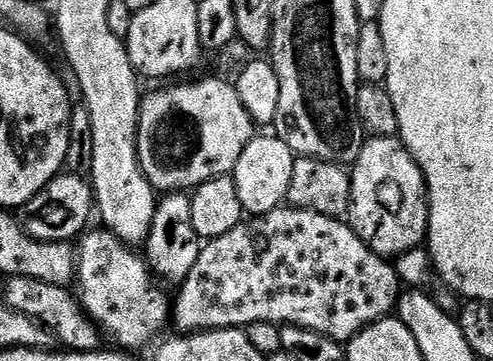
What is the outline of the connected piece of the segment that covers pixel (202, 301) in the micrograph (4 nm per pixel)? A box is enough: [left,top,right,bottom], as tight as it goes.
[171,208,403,344]

